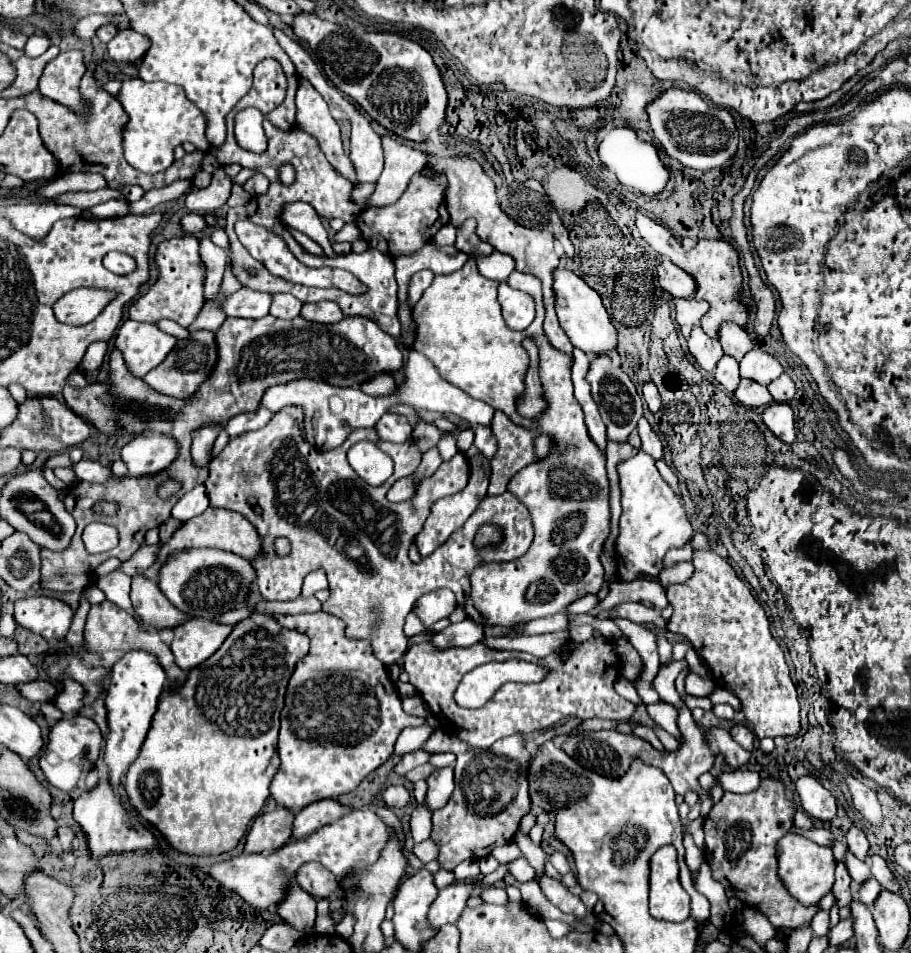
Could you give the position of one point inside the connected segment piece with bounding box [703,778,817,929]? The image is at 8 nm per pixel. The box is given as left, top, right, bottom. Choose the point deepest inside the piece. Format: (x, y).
(741, 832)

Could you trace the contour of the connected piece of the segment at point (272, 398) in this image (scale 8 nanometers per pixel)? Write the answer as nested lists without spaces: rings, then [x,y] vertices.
[[[297,378],[289,382],[275,384],[265,390],[261,406],[277,412],[283,406],[297,404],[305,410],[305,436],[307,440],[319,448],[319,450],[331,450],[339,446],[349,428],[359,428],[359,426],[375,426],[377,420],[391,410],[391,406],[397,406],[397,388],[391,396],[369,396],[361,392],[359,388],[349,388],[349,386],[331,386],[327,382],[317,382],[317,380],[307,380],[307,378]]]

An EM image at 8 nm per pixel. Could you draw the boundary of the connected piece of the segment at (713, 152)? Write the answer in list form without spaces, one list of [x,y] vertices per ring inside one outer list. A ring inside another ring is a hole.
[[[671,86],[663,90],[651,106],[647,106],[651,130],[659,144],[663,146],[665,154],[683,166],[689,168],[719,168],[723,166],[737,150],[737,128],[733,124],[733,116],[721,108],[707,104],[705,98],[701,98],[693,90],[681,90],[677,86]]]

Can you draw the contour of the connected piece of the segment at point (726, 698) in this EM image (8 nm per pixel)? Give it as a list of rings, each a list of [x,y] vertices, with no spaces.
[[[716,687],[714,691],[708,697],[713,705],[727,703],[733,706],[735,710],[739,710],[739,700],[735,698],[735,694],[731,694],[731,692],[727,692],[727,690]]]

